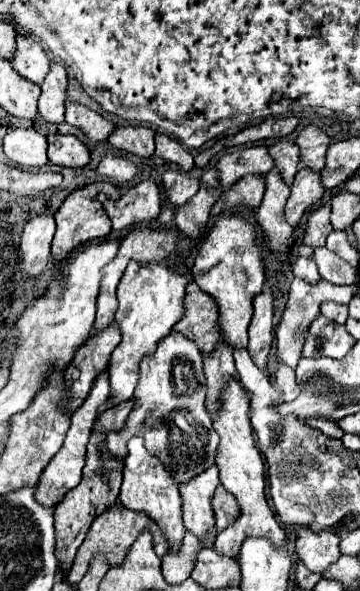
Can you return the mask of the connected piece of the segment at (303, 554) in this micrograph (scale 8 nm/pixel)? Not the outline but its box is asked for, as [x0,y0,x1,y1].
[295,527,339,573]

